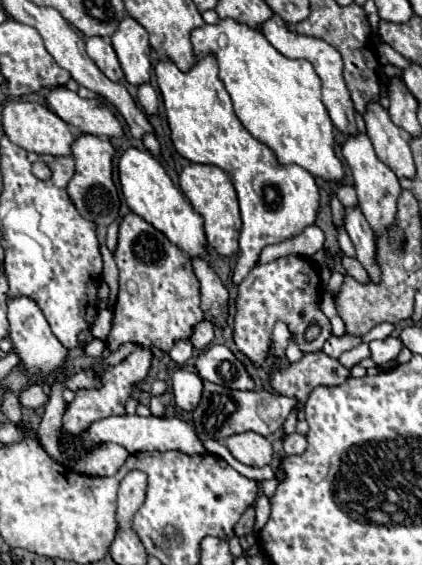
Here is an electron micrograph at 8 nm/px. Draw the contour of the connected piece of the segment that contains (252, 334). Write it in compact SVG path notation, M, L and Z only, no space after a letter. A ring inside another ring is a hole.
M285 256L277 258L269 264L257 264L247 278L239 284L237 300L235 300L235 318L233 318L233 342L239 352L243 352L255 366L261 366L269 354L271 348L271 332L273 324L277 320L283 320L289 326L289 332L293 334L297 346L301 352L319 352L325 344L325 340L331 338L331 324L327 316L321 312L317 300L321 298L321 276L317 270L317 264L307 260L305 256ZM317 322L321 326L319 340L307 342L303 338L303 332L307 324Z

